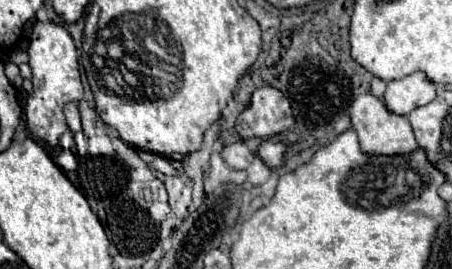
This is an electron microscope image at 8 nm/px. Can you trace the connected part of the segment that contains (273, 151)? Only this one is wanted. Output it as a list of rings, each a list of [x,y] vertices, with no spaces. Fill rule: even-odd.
[[[262,141],[256,149],[256,155],[270,167],[270,169],[276,169],[282,165],[282,159],[284,159],[284,153],[286,153],[286,147],[282,143],[272,143],[272,141]]]

